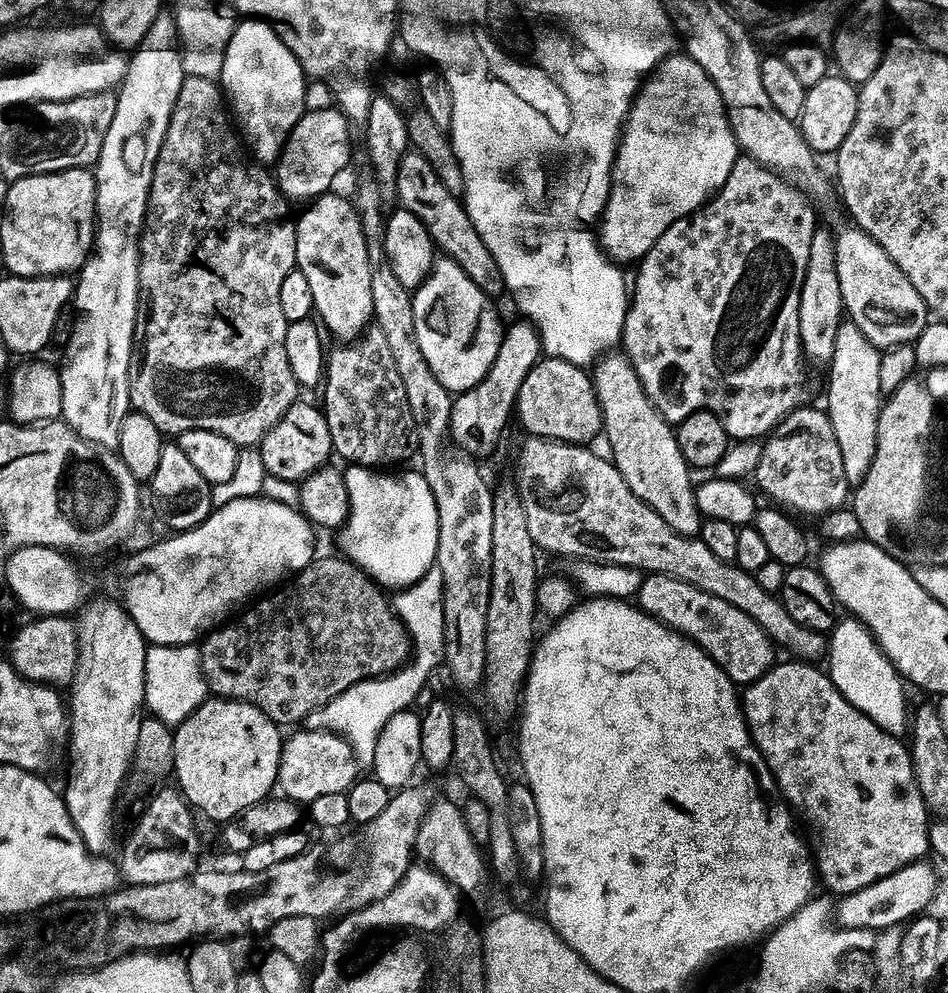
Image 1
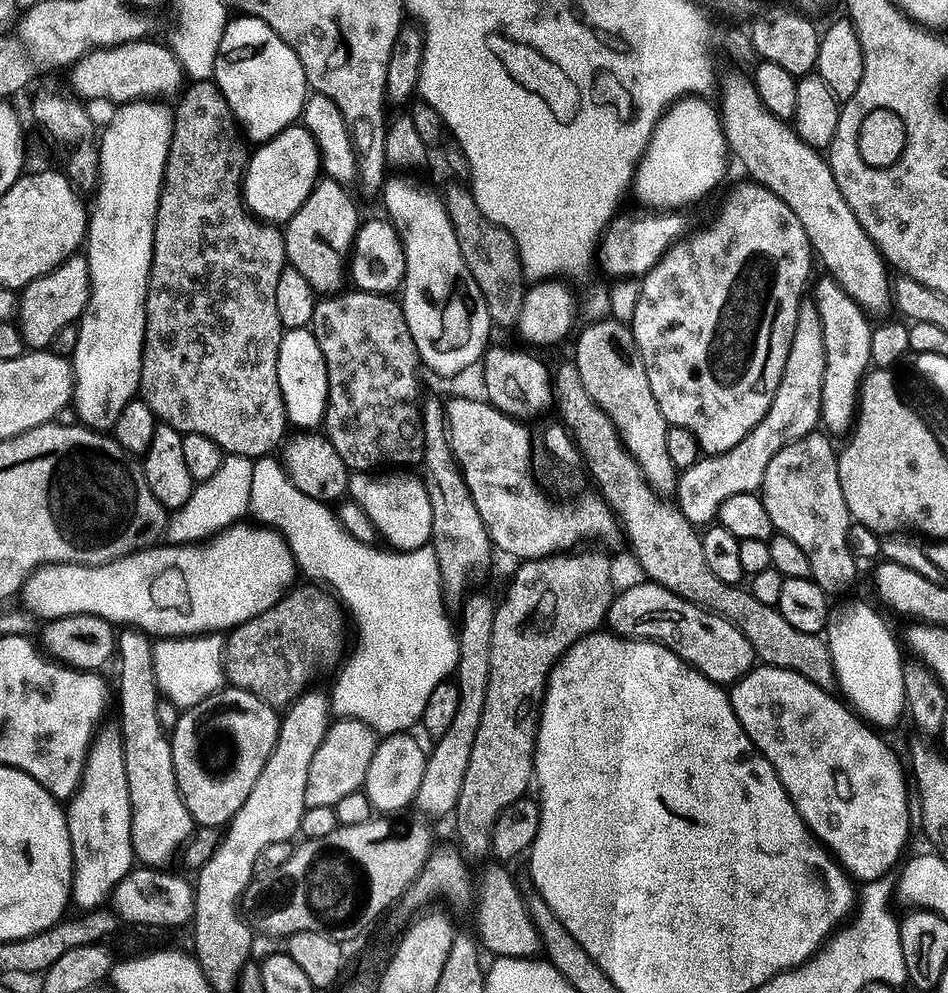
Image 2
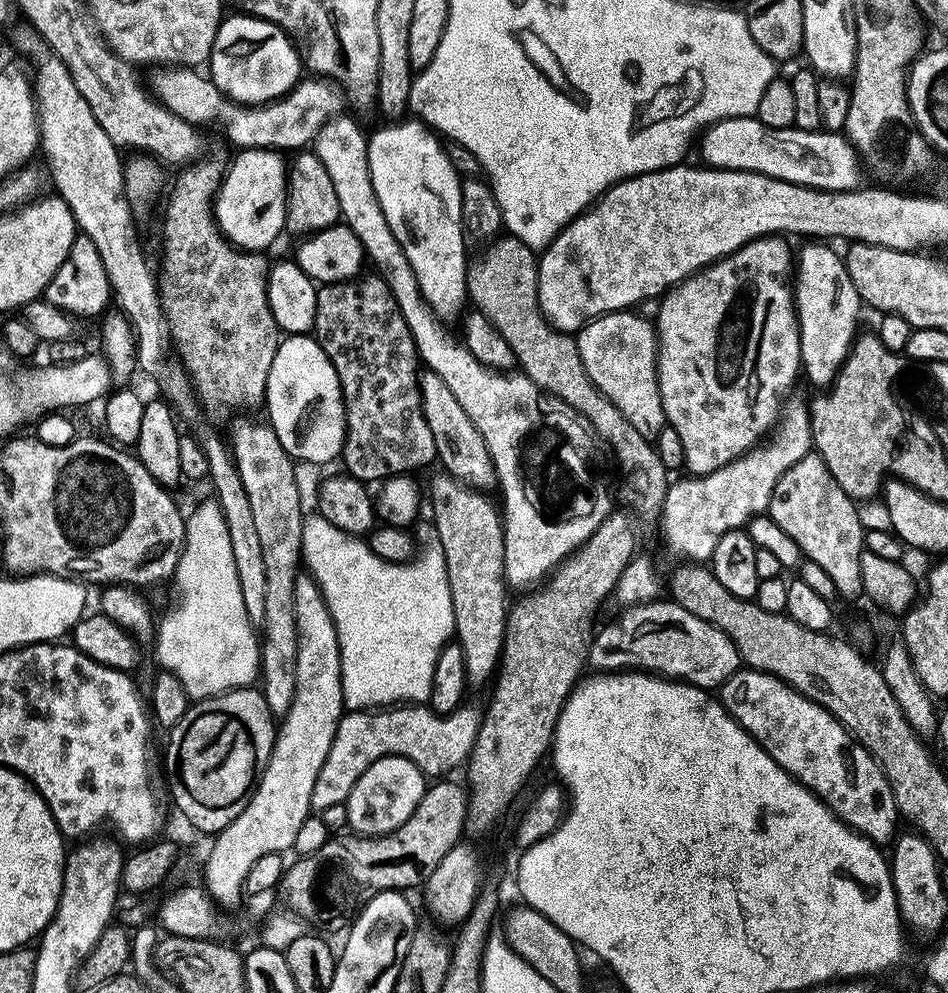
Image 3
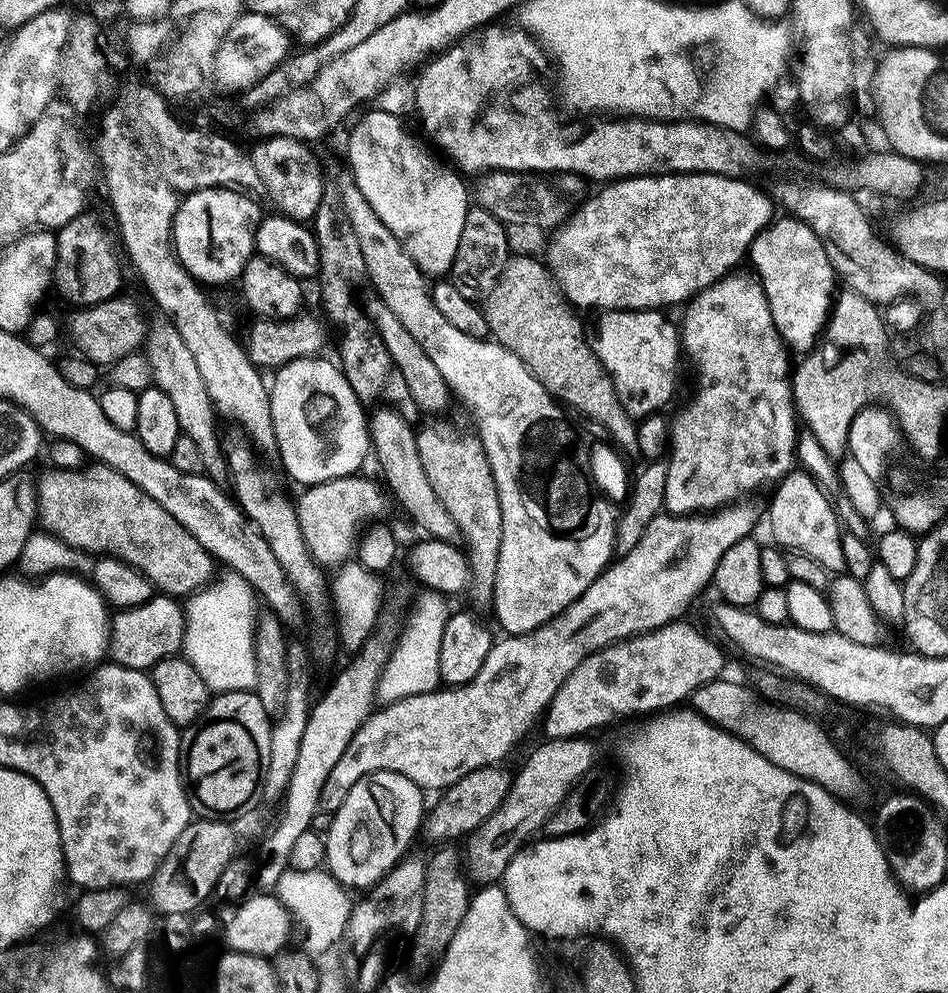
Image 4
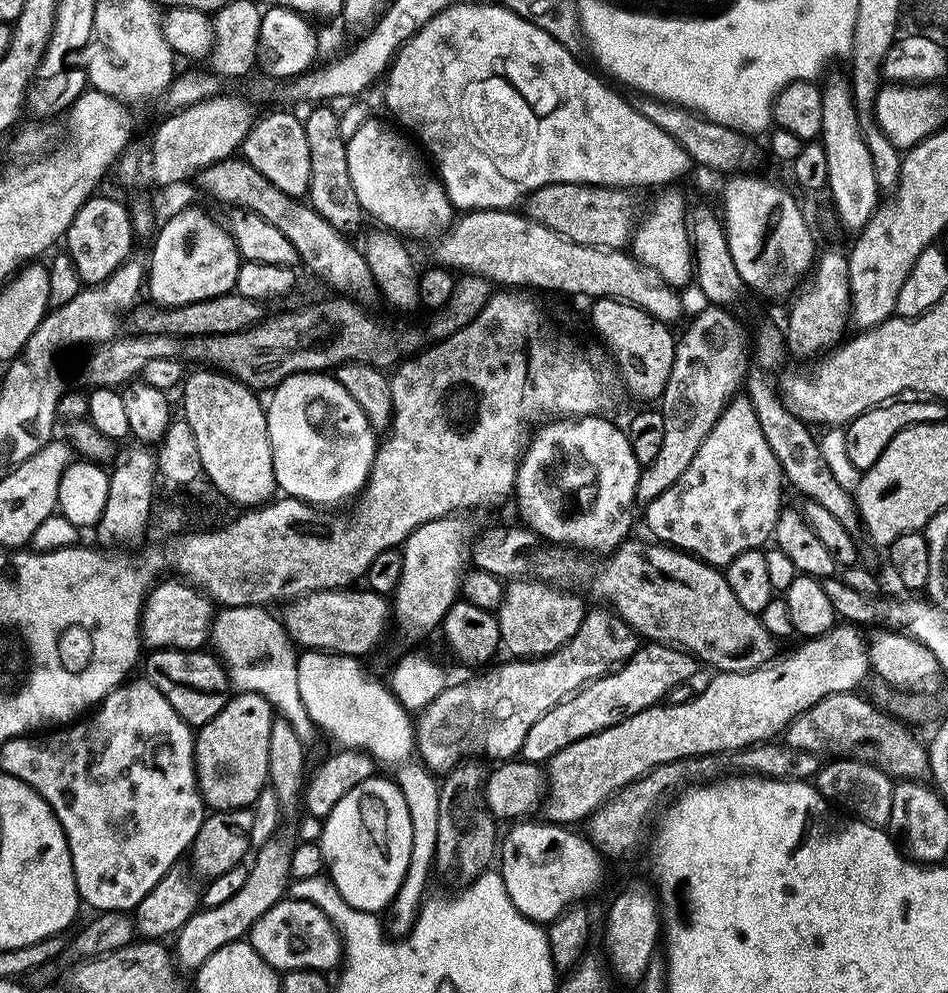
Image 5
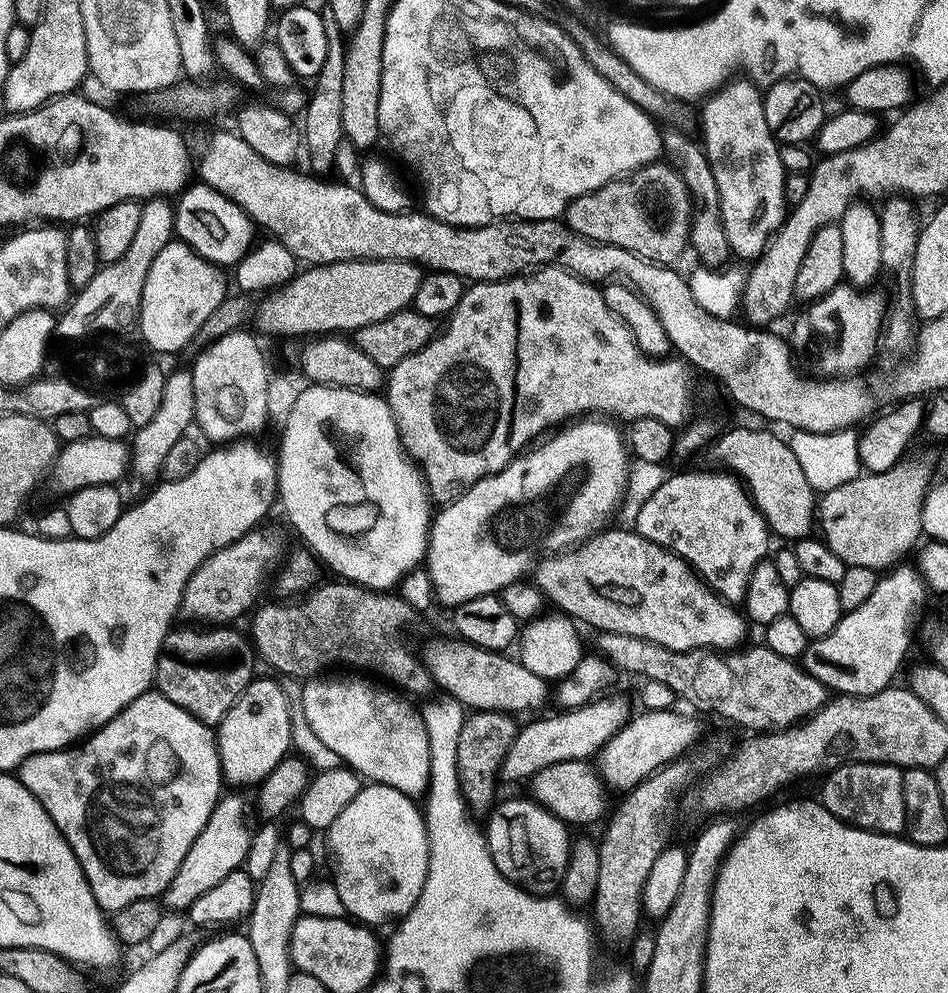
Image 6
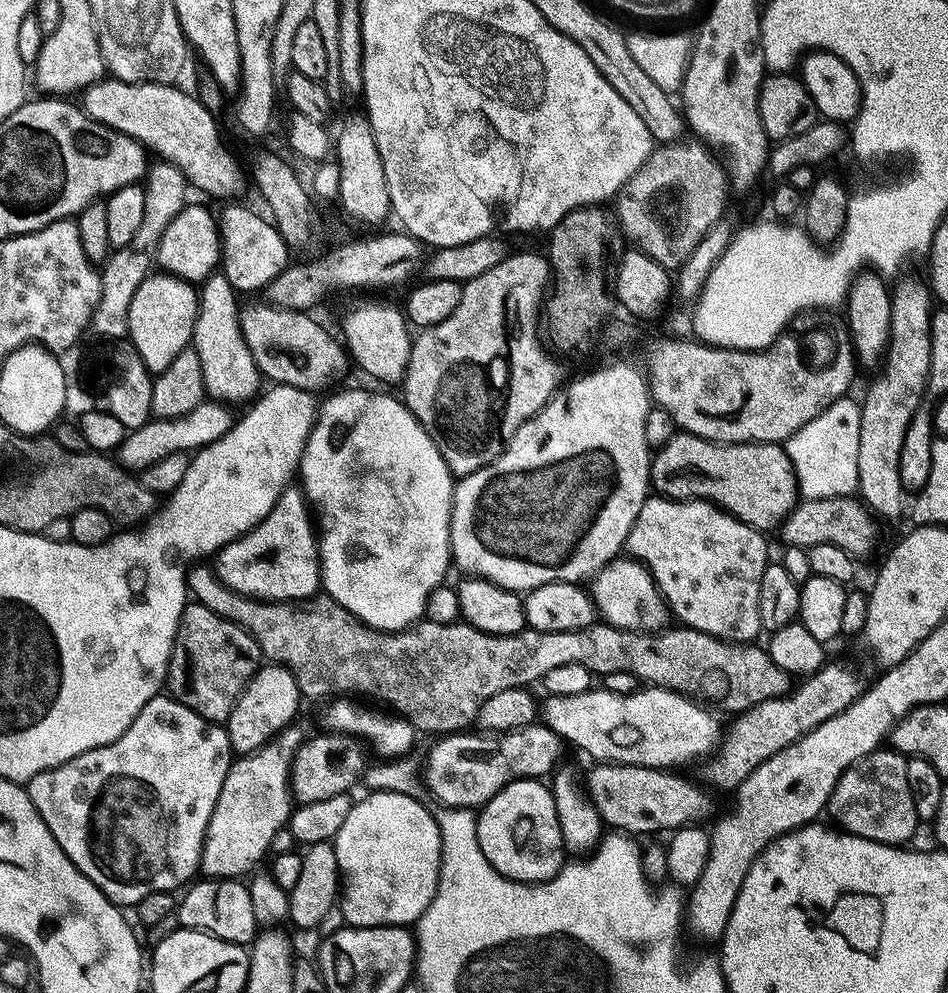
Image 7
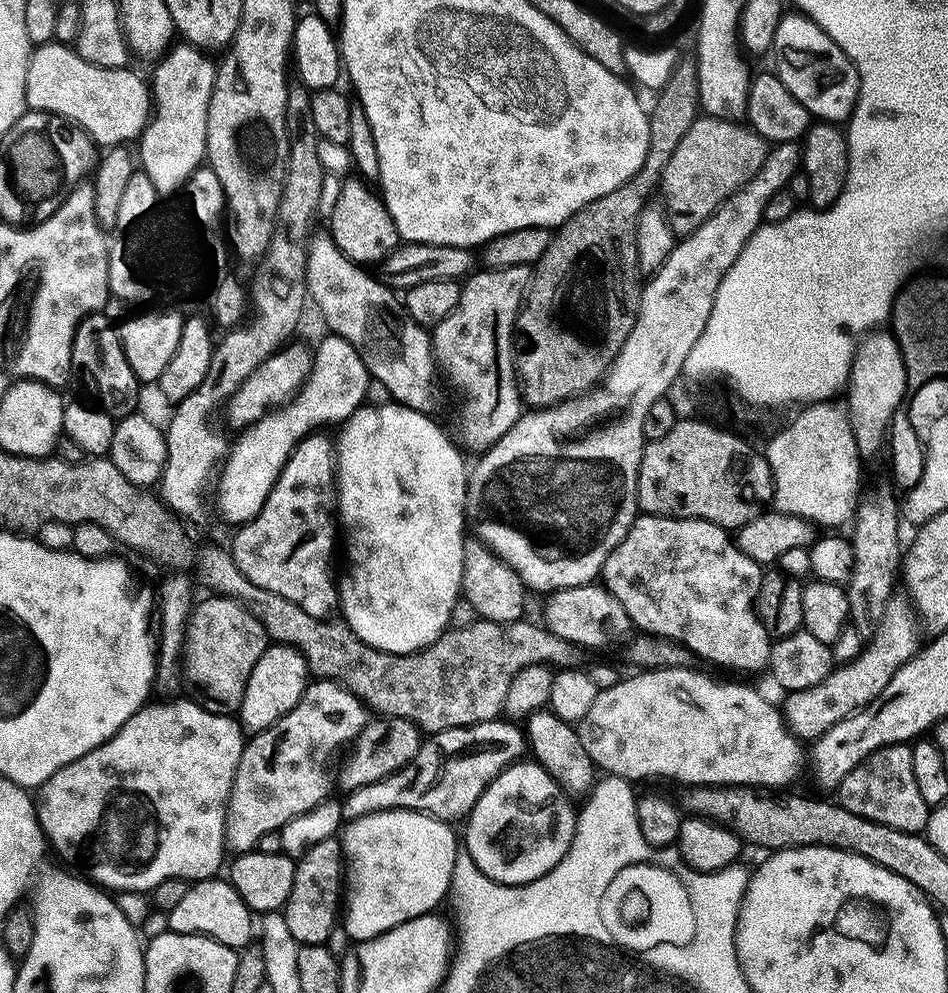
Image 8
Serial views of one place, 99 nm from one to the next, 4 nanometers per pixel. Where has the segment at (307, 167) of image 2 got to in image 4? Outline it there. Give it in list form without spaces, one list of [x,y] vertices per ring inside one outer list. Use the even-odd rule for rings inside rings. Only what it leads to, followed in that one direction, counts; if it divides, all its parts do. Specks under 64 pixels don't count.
[[[211,188],[191,192],[180,203],[172,231],[173,248],[183,268],[203,287],[237,283],[257,253],[256,231],[264,210],[248,196],[239,189]]]

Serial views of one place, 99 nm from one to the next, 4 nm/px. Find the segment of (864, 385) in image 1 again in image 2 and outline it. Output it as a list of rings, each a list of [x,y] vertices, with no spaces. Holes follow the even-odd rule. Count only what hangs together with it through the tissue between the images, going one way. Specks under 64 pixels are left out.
[[[826,278],[817,286],[814,299],[822,318],[826,338],[826,386],[822,386],[822,424],[833,437],[844,438],[851,433],[855,425],[860,410],[860,389],[865,376],[873,367],[870,342],[874,324],[873,321],[868,321],[871,320],[869,313],[860,308],[858,302],[854,302],[854,298],[833,278]]]

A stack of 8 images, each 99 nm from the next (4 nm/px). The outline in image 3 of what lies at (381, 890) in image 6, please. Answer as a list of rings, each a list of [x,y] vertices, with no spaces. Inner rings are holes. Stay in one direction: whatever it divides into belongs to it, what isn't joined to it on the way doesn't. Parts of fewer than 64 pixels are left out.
[[[387,756],[366,774],[362,774],[360,781],[354,786],[354,790],[348,799],[348,826],[355,835],[365,838],[375,838],[377,836],[389,836],[390,833],[396,832],[418,810],[422,798],[428,793],[430,784],[422,770],[414,766],[401,756]]]

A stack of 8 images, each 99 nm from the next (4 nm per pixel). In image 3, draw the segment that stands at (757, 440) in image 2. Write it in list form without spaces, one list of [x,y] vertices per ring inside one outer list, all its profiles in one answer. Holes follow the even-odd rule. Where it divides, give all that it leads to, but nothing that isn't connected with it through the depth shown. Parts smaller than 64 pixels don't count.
[[[796,399],[787,401],[771,433],[772,444],[761,443],[714,474],[692,476],[677,484],[675,481],[669,487],[658,527],[664,531],[664,540],[668,543],[669,550],[674,555],[681,556],[681,561],[711,561],[714,550],[718,550],[718,542],[722,542],[726,533],[747,529],[753,517],[763,516],[768,512],[774,490],[778,482],[782,482],[782,474],[798,466],[802,458],[813,455],[812,409],[807,399]]]

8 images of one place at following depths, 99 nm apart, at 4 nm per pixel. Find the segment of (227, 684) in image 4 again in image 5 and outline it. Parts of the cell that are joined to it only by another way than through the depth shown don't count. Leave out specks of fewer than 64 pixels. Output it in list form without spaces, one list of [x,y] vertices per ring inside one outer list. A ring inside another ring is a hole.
[[[236,607],[223,609],[213,623],[212,644],[229,674],[229,685],[239,694],[258,693],[267,698],[275,711],[294,727],[294,732],[306,746],[318,737],[299,691],[299,651],[285,631],[283,623],[270,614],[268,608]]]

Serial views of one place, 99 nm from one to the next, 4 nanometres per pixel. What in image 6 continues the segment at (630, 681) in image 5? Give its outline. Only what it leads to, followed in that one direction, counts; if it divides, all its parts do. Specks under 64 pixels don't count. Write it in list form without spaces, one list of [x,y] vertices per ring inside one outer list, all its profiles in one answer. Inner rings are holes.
[[[608,694],[603,698],[597,698],[582,708],[573,708],[565,714],[560,714],[564,716],[558,716],[554,720],[544,720],[541,724],[530,725],[529,728],[527,726],[521,727],[520,737],[514,742],[514,746],[504,763],[503,779],[505,781],[508,779],[528,782],[533,776],[552,766],[558,766],[564,762],[578,762],[579,760],[591,761],[593,758],[599,757],[600,751],[628,725],[628,721],[634,716],[634,711],[632,712],[626,697],[612,695]]]

